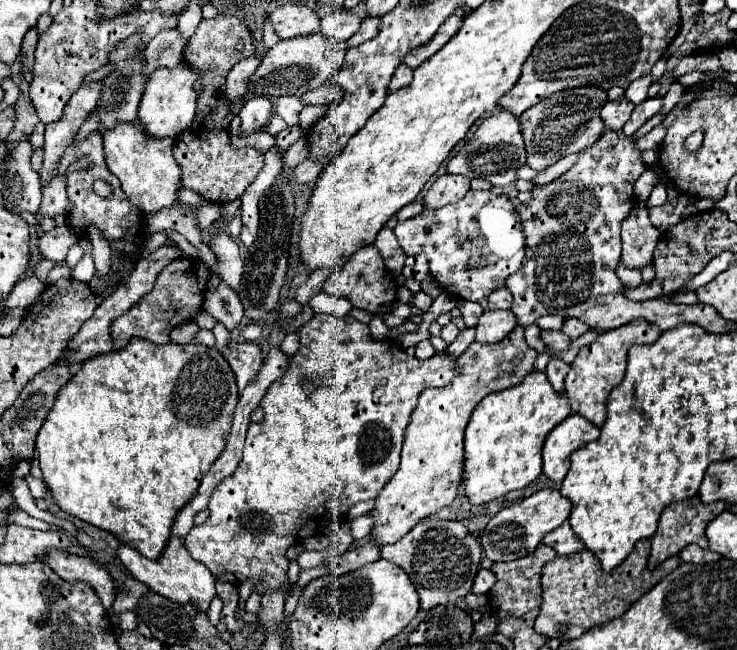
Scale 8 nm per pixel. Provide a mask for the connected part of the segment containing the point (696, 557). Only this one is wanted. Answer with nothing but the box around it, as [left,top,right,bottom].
[679,544,719,564]

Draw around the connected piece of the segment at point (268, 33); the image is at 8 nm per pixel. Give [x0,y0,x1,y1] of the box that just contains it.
[253,20,279,58]

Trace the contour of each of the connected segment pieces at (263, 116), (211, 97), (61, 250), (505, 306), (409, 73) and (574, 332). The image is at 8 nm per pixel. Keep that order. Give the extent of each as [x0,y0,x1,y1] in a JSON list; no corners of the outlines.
[[239,96,273,138],[173,14,265,204],[39,226,75,262],[487,286,511,310],[389,64,413,92],[563,318,589,340]]

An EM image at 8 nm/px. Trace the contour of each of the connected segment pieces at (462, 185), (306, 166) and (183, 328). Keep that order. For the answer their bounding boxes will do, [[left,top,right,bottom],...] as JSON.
[[423,174,469,208],[293,160,321,184],[171,322,199,342]]

